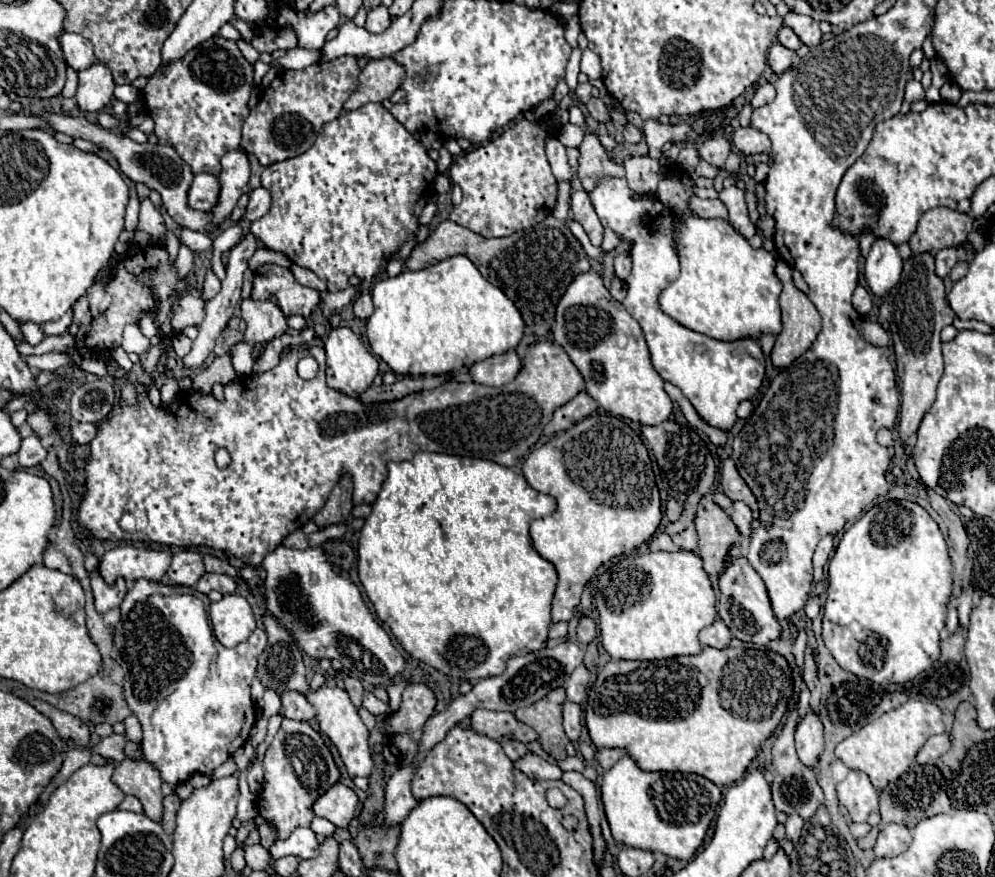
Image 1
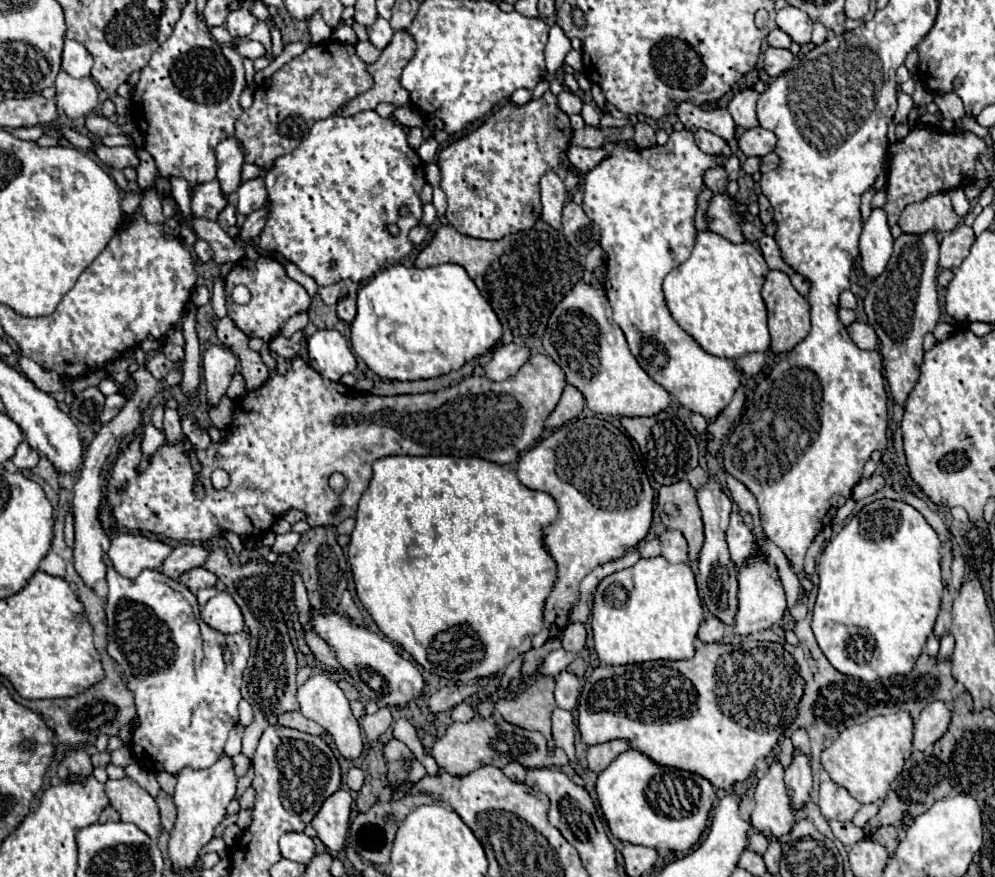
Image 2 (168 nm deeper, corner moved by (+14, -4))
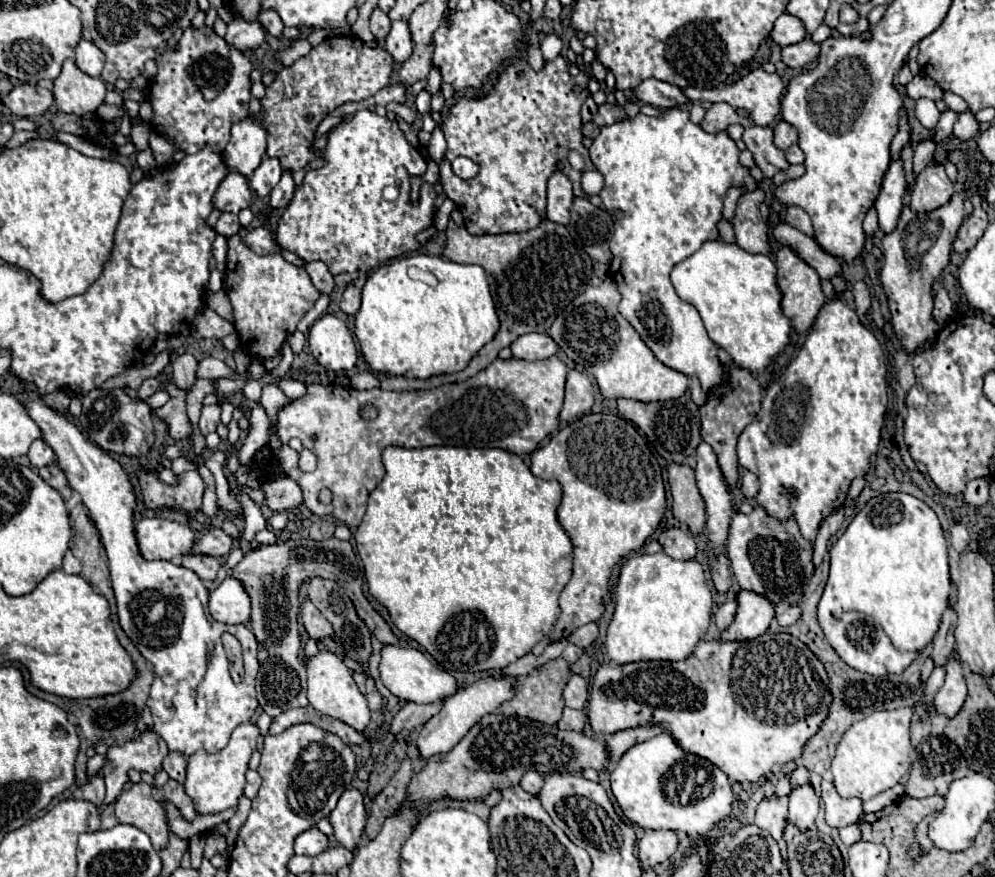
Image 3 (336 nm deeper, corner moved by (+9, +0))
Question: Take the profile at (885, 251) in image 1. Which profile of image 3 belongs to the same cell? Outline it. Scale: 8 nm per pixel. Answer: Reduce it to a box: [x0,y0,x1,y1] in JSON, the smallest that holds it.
[875,161,905,235]

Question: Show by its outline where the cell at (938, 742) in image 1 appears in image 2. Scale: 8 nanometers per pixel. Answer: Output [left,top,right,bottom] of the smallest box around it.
[914,701,950,751]

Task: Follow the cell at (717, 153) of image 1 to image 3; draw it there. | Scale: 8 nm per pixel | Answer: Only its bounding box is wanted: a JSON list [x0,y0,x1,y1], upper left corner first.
[701,103,749,131]

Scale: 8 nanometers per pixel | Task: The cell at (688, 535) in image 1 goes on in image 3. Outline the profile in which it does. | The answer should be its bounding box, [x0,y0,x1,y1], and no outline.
[657,529,695,559]

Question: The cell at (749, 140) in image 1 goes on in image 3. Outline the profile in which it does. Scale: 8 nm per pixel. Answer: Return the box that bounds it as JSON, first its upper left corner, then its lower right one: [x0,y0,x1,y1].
[773,121,797,149]

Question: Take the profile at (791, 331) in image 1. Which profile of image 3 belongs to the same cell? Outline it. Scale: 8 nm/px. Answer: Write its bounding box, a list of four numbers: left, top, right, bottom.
[775,247,825,333]

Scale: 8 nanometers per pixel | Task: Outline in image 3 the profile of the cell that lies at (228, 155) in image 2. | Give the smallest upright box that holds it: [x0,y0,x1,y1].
[221,97,267,177]

